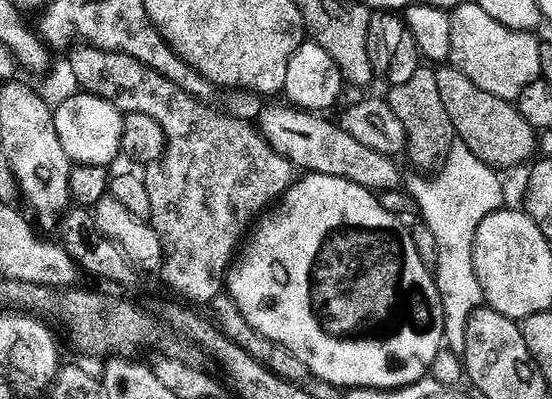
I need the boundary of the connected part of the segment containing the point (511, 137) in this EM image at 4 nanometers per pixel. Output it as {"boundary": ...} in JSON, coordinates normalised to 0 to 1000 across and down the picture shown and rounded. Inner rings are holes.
{"boundary":[[[797,168],[792,178],[792,218],[799,223],[799,256],[806,256],[806,276],[813,276],[813,296],[837,358],[848,361],[880,411],[899,426],[933,421],[951,409],[969,331],[938,268],[924,251],[886,236],[830,170],[808,168]]]}

